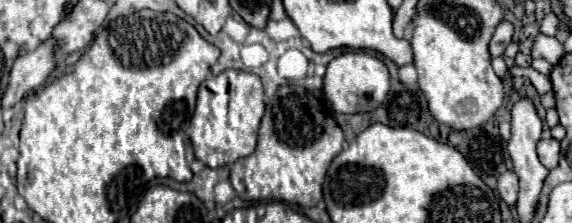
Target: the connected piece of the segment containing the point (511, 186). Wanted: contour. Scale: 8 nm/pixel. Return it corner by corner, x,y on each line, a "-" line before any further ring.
504,172
498,178
498,192
508,206
514,206
518,200
518,176
514,172

